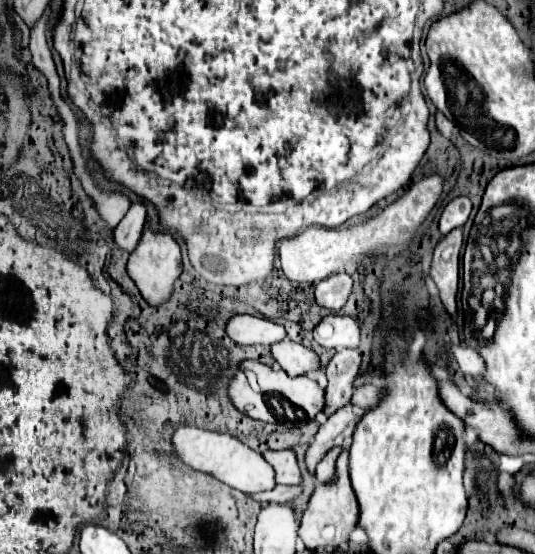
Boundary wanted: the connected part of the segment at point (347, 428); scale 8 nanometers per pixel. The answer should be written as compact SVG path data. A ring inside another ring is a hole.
M347 404L345 408L337 410L331 418L327 418L325 424L321 424L313 444L305 454L305 464L311 474L315 474L315 466L323 460L323 456L333 446L343 446L351 438L359 418L361 418L361 412L353 404Z

